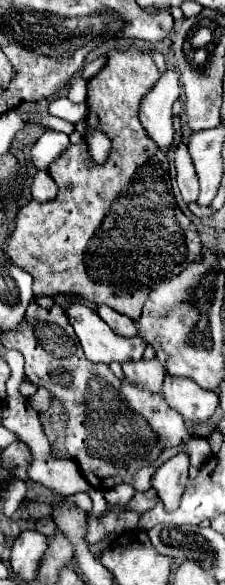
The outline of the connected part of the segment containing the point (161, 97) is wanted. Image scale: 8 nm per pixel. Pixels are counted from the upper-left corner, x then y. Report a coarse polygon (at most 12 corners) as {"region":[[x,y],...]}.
{"region":[[166,62],[140,104],[140,122],[164,152],[174,140],[178,74]]}

